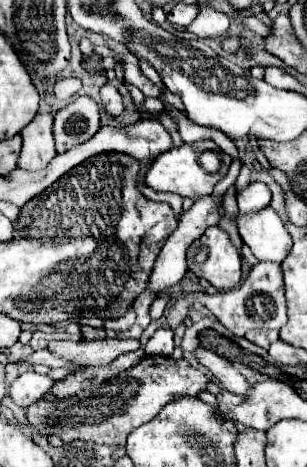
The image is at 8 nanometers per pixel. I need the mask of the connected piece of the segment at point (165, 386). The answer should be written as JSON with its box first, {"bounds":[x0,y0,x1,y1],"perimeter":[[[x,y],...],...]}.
{"bounds":[28,356,208,444],"perimeter":[[[144,356],[140,364],[124,370],[116,378],[106,380],[96,390],[84,390],[62,402],[38,400],[28,408],[28,422],[38,434],[56,434],[64,444],[74,440],[96,442],[96,444],[126,444],[126,436],[152,420],[172,398],[198,396],[208,388],[208,378],[192,368],[188,360],[172,360],[170,356]]]}

